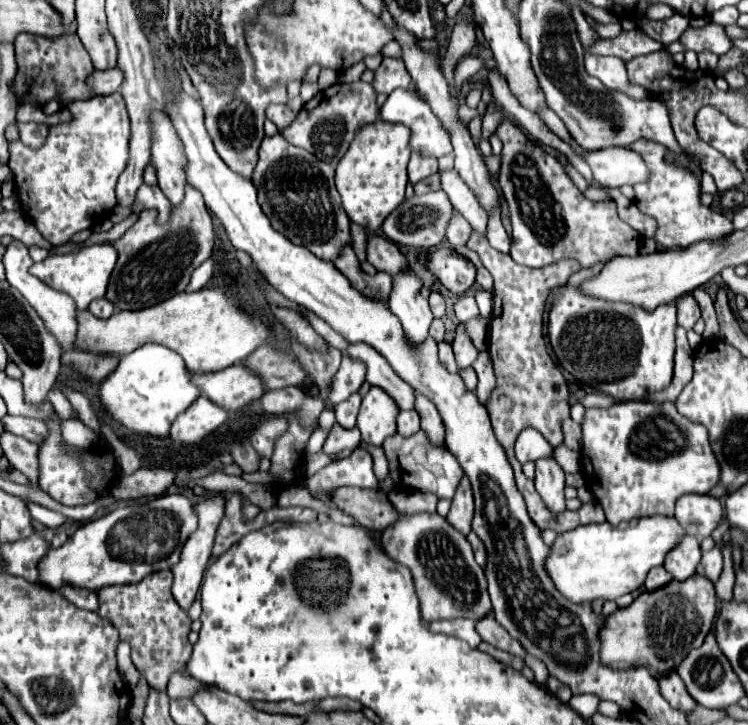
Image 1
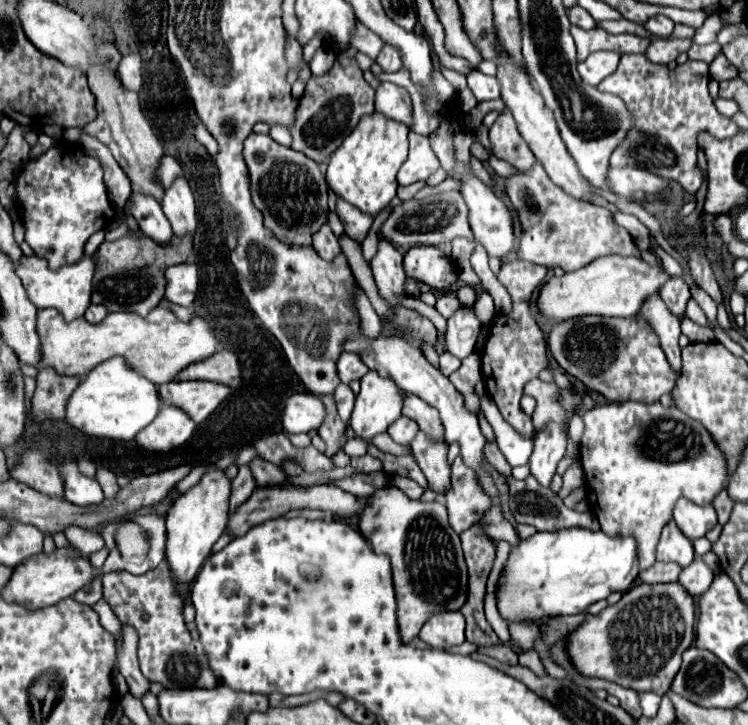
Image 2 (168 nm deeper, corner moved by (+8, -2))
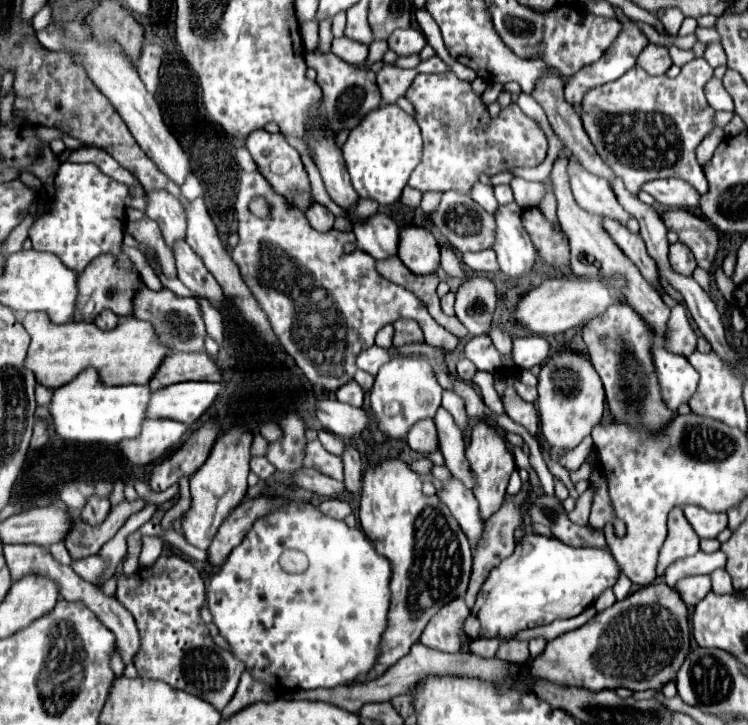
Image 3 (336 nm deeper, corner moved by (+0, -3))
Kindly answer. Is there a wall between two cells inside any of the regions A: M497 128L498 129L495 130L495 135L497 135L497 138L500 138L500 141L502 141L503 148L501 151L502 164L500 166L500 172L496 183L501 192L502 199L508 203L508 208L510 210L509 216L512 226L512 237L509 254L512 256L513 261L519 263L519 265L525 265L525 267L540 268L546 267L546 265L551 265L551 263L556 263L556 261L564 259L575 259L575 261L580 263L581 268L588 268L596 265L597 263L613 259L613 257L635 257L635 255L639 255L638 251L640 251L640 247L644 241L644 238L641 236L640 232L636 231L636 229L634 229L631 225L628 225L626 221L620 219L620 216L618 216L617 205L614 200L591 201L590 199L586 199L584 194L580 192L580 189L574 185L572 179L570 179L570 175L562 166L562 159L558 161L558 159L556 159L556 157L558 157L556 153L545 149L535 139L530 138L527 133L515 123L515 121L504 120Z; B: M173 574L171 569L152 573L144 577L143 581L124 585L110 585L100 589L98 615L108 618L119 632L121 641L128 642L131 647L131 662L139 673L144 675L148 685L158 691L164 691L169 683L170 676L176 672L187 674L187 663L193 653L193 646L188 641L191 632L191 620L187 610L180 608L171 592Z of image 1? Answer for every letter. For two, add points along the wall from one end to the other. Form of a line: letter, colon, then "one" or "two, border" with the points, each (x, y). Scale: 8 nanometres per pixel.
A: one
B: one

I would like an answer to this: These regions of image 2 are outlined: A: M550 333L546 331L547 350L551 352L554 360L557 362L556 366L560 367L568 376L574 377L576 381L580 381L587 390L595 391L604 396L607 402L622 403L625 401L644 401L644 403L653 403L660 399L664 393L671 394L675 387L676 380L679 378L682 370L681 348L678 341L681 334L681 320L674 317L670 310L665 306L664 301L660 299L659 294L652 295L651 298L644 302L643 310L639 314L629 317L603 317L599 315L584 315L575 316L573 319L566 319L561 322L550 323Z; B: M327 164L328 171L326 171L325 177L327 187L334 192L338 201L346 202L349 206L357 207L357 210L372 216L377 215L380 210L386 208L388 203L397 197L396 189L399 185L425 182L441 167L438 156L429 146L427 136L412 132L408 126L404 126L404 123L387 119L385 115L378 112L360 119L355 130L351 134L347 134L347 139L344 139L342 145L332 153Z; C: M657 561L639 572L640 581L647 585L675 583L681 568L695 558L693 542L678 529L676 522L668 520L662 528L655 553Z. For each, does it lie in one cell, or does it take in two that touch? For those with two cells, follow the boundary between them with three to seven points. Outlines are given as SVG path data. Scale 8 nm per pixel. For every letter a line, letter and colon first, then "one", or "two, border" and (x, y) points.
A: two, border (638, 314), (653, 329), (668, 364), (678, 374)
B: two, border (410, 131), (408, 133), (407, 157), (396, 174), (399, 184)
C: two, border (657, 561), (674, 562), (680, 568)

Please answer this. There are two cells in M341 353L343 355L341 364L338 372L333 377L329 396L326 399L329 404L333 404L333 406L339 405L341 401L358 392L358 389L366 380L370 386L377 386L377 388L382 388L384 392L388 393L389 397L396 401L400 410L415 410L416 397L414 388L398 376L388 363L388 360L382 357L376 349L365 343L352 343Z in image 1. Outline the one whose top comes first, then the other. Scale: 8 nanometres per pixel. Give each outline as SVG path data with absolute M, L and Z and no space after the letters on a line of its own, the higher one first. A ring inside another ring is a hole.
M352 343L341 351L366 366L366 382L382 388L398 404L400 410L415 410L415 390L406 383L380 353L365 343Z
M343 356L338 372L334 375L326 401L329 404L339 405L353 393L358 392L366 380L365 364L352 357Z

